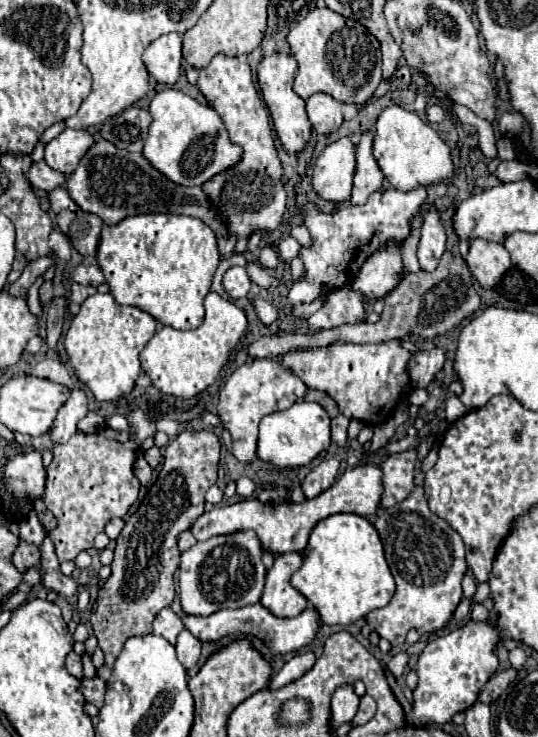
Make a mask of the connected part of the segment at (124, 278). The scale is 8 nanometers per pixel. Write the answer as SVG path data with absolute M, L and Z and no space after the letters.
M141 214L125 218L115 226L103 226L101 242L97 250L97 262L111 286L111 294L117 304L137 306L151 314L157 322L173 326L177 330L191 330L203 322L203 298L211 290L213 274L219 266L219 250L215 232L197 218L175 214Z

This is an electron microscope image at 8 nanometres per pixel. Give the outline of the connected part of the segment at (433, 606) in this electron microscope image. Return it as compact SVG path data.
M417 486L407 500L391 508L381 508L375 518L375 528L385 546L385 558L397 582L397 590L387 608L377 608L367 614L367 622L371 630L399 648L411 628L419 634L433 634L451 620L463 598L461 580L467 572L465 546L449 522L431 514L421 486Z

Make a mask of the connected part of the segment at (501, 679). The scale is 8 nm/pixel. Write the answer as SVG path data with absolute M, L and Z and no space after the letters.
M507 668L507 670L495 674L495 676L485 684L485 688L481 690L479 702L489 704L489 702L493 702L495 698L499 698L501 694L507 690L507 686L515 680L515 676L517 676L517 670L515 670L515 668Z

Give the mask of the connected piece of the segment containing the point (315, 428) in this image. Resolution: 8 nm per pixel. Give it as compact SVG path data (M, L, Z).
M295 402L291 408L265 416L259 424L257 458L271 464L275 470L295 470L311 464L321 452L331 446L329 416L317 402Z

